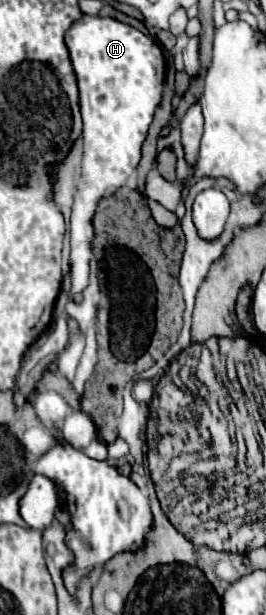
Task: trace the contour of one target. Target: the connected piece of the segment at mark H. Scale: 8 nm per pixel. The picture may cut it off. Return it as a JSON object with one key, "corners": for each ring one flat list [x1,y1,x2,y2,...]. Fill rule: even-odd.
{"corners":[[83,16,75,22,65,42,71,54,73,70,77,74,81,114,83,114,83,164,81,180,73,202,69,222,71,232,71,300,81,302,83,290,89,286,89,262,93,258,93,216,99,198,109,188,125,186,127,178,137,170,141,160,141,146,153,122,153,114,161,102,165,82,163,48,137,28,113,18]]}

